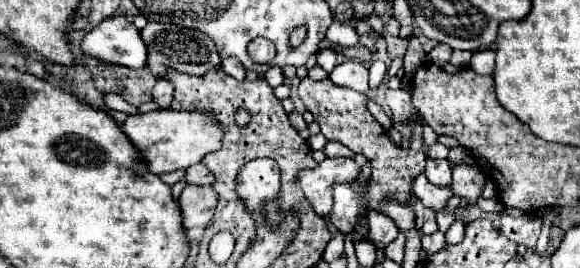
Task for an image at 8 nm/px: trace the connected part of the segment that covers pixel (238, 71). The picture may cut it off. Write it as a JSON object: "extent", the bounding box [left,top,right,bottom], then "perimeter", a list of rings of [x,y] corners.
{"extent":[221,58,245,78],"perimeter":[[[225,58],[223,62],[221,62],[221,70],[223,72],[227,72],[227,74],[231,74],[233,78],[245,78],[245,68],[241,66],[241,62],[239,60],[233,60],[233,58]]]}

